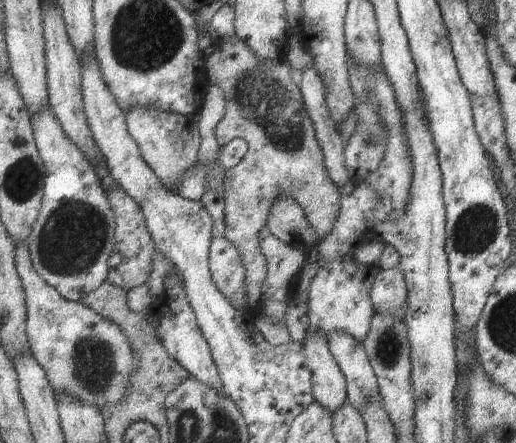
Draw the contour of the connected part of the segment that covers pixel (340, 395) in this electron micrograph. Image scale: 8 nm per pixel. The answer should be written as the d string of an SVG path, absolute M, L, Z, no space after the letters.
M313 336L303 345L313 374L315 400L325 410L335 414L348 400L348 386L345 374L330 349L328 337Z

